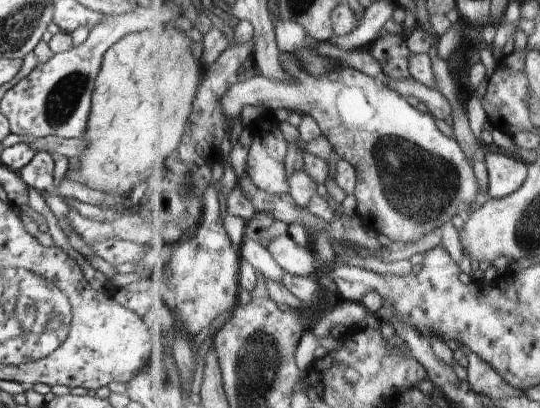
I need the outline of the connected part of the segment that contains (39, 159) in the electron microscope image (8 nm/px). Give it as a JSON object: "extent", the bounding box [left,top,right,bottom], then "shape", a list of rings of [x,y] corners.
{"extent":[19,150,54,192],"shape":[[[40,150],[34,154],[32,161],[20,171],[19,176],[29,185],[30,189],[44,192],[53,188],[54,160],[50,152]]]}

